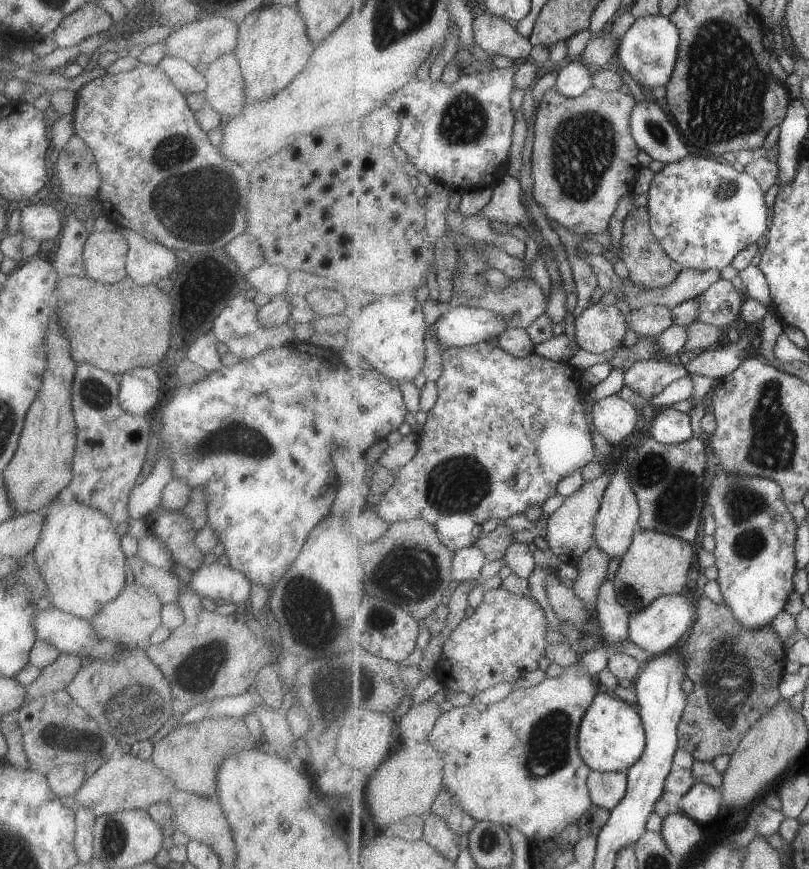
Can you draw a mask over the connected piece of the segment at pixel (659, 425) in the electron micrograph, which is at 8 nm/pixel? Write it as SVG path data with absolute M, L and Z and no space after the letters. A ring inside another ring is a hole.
M674 406L660 408L650 426L650 434L666 445L679 444L695 436L689 413L681 412Z

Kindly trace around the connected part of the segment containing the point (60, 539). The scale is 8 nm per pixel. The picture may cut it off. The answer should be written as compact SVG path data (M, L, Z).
M55 498L46 508L43 528L39 532L39 540L32 550L32 556L37 571L45 582L47 603L59 612L66 612L90 621L97 614L97 610L103 604L115 600L125 586L125 573L123 572L125 556L120 547L120 537L115 533L116 525L99 510L83 506L75 499L69 504L61 504L61 500Z

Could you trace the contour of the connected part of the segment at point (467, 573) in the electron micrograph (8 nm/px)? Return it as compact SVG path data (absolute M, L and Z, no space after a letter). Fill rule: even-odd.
M471 545L455 552L453 563L454 585L479 580L483 566L488 562L485 553L479 546Z

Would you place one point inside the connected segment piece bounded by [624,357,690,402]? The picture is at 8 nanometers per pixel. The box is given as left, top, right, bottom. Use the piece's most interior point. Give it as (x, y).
(648, 378)

